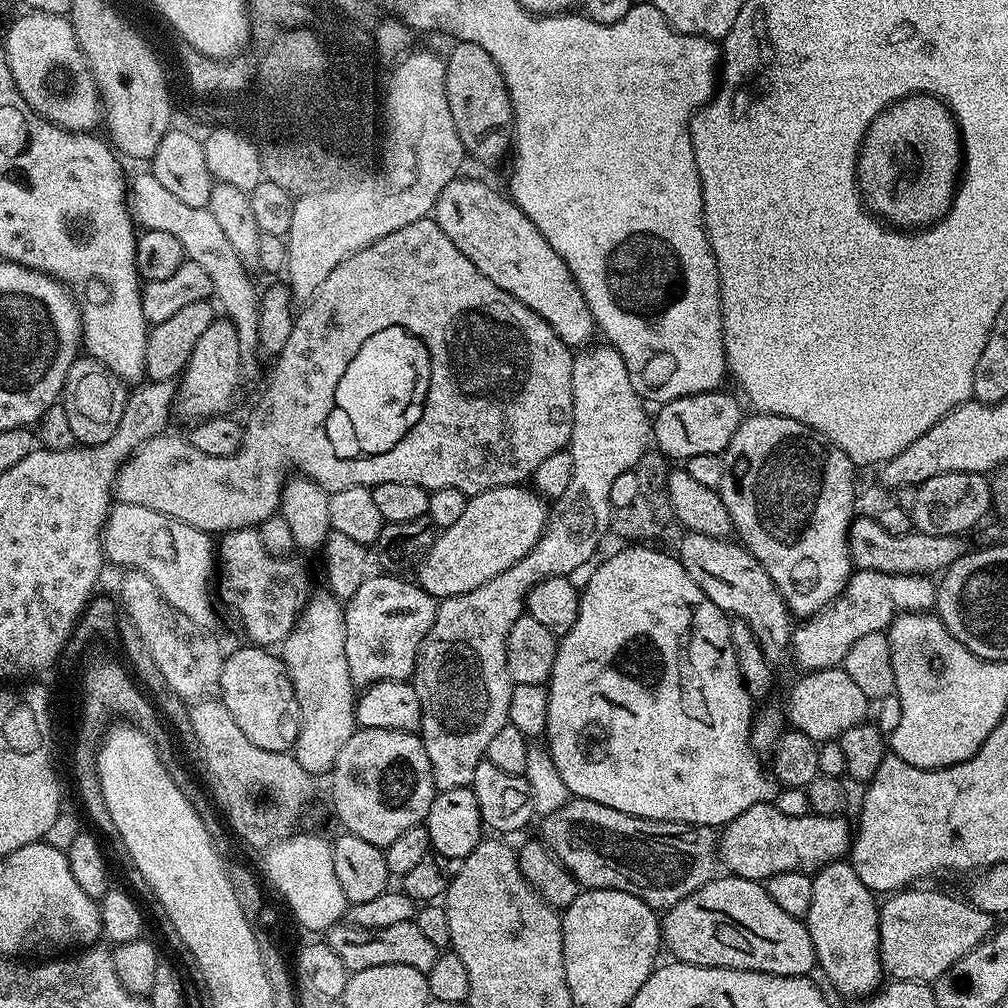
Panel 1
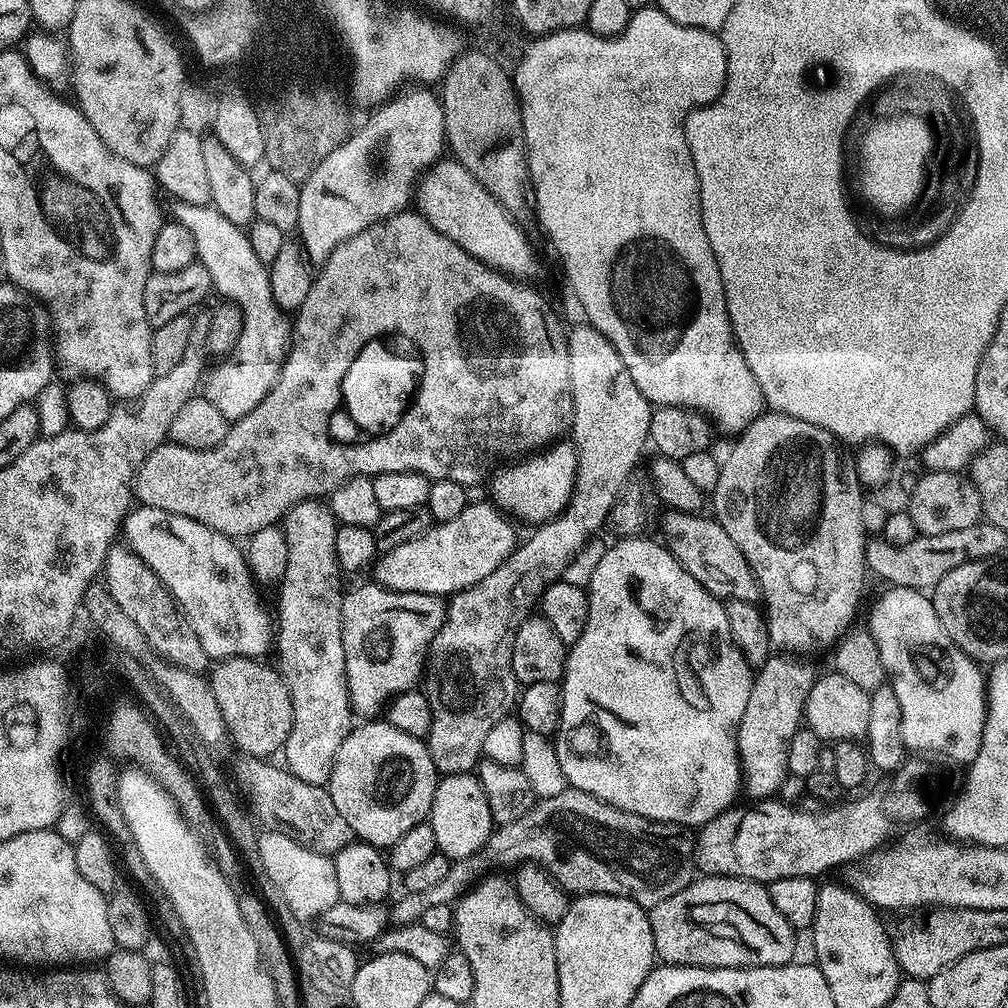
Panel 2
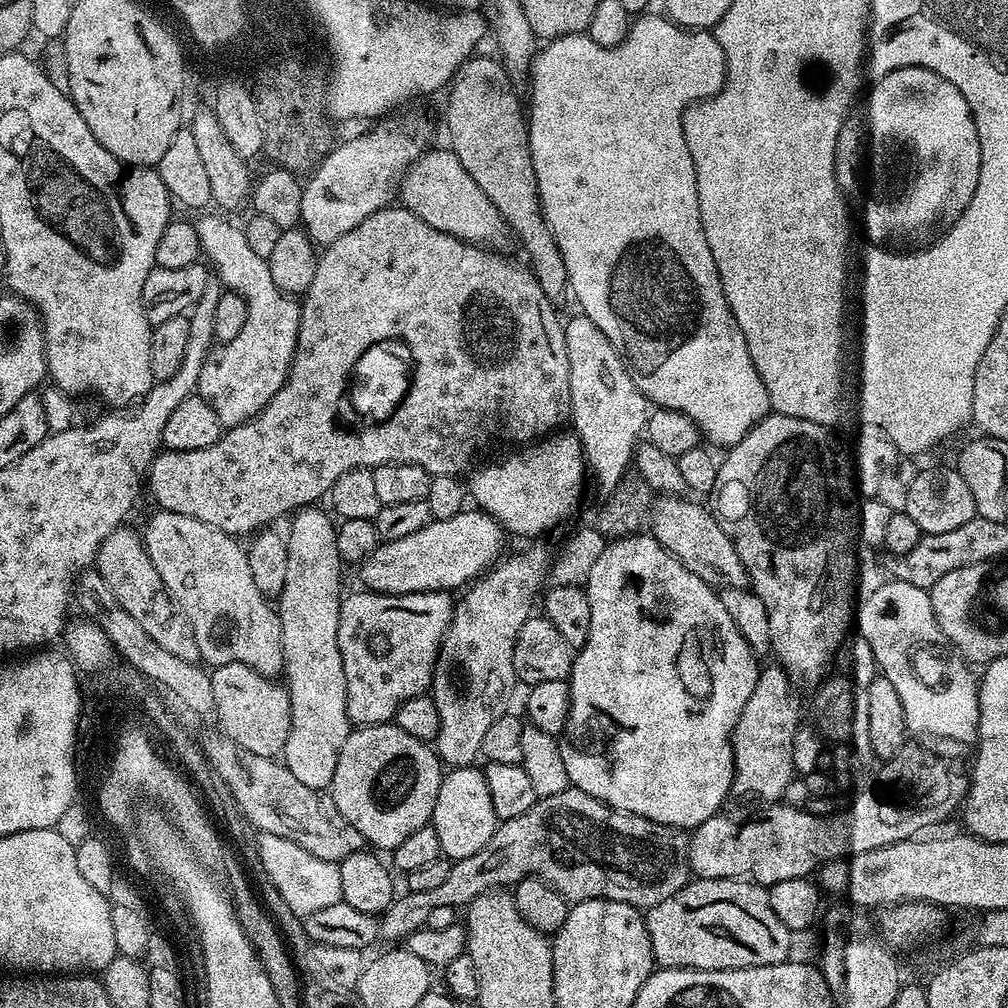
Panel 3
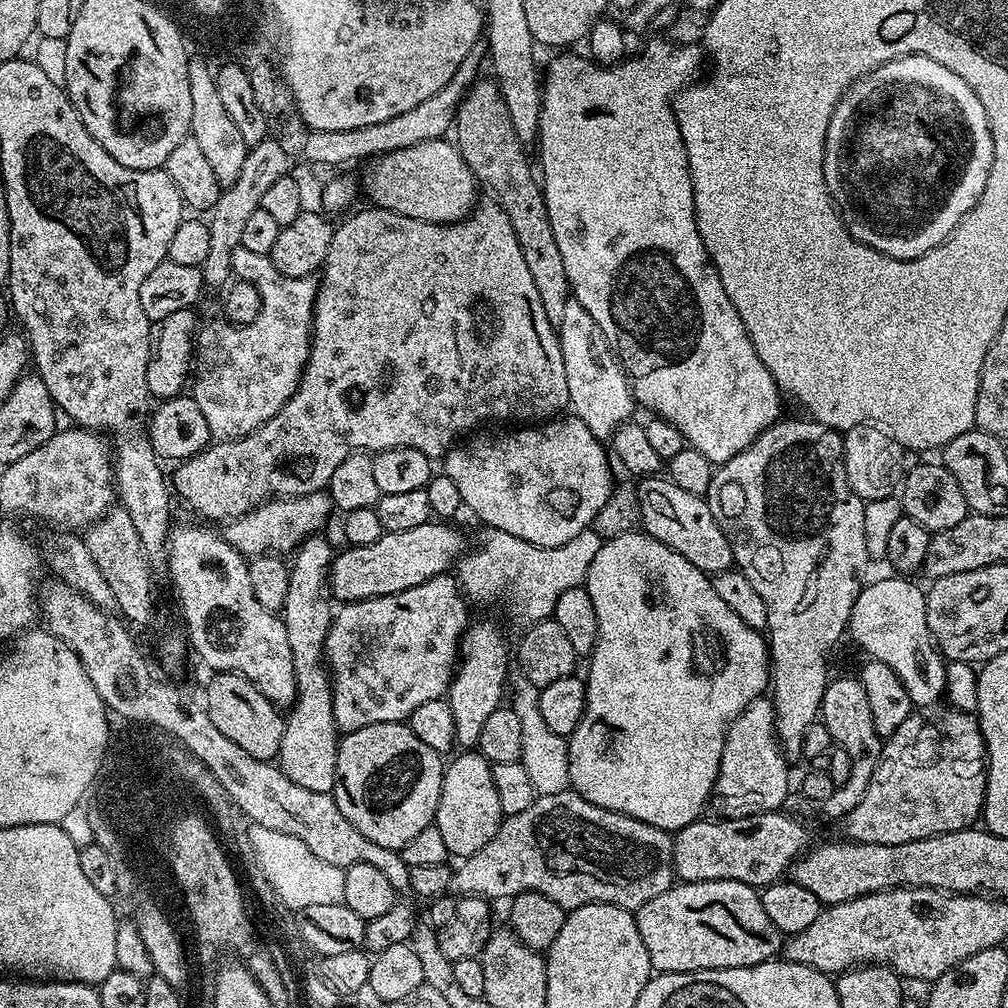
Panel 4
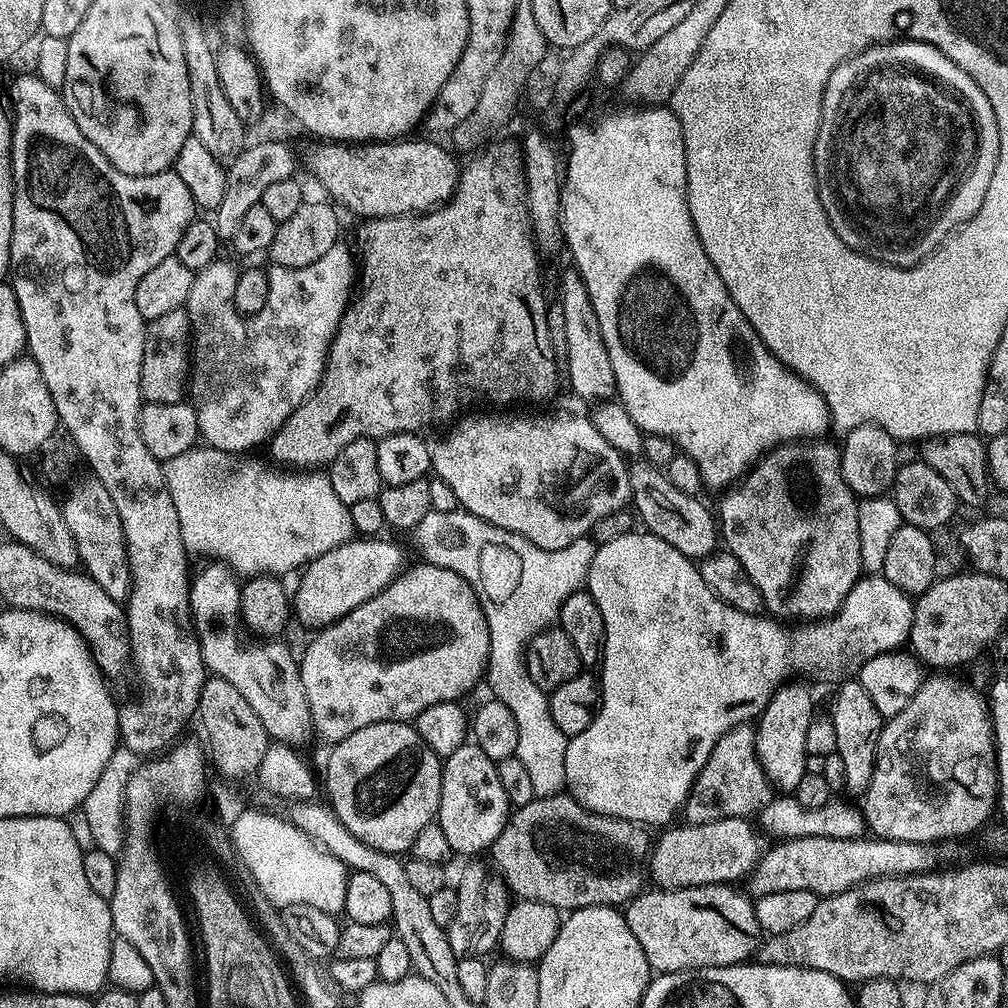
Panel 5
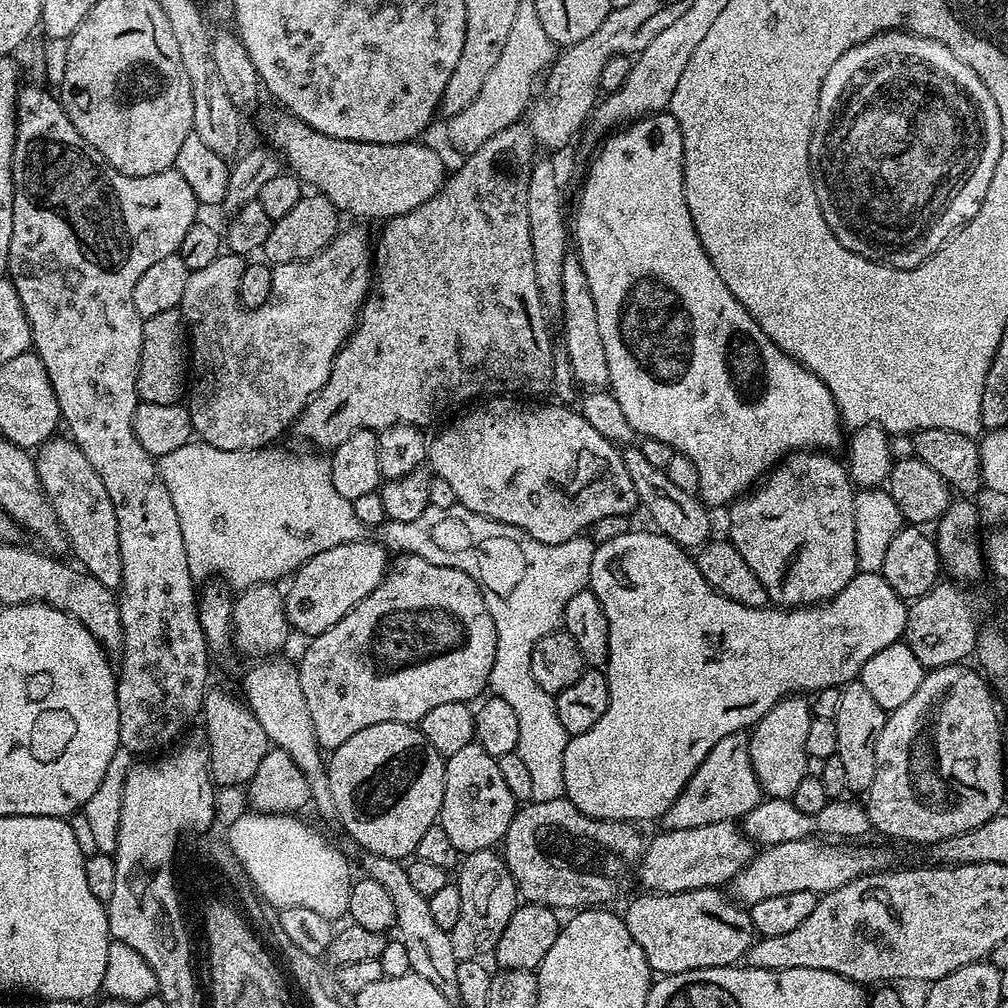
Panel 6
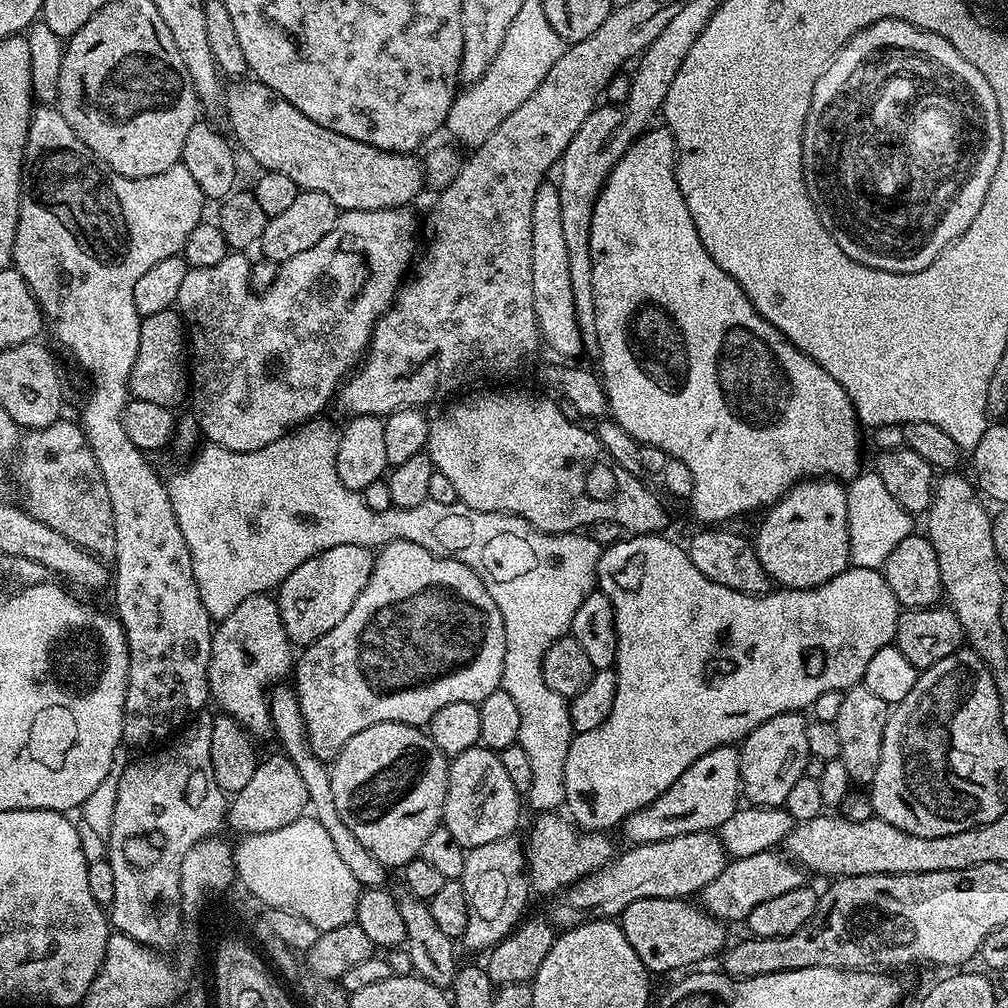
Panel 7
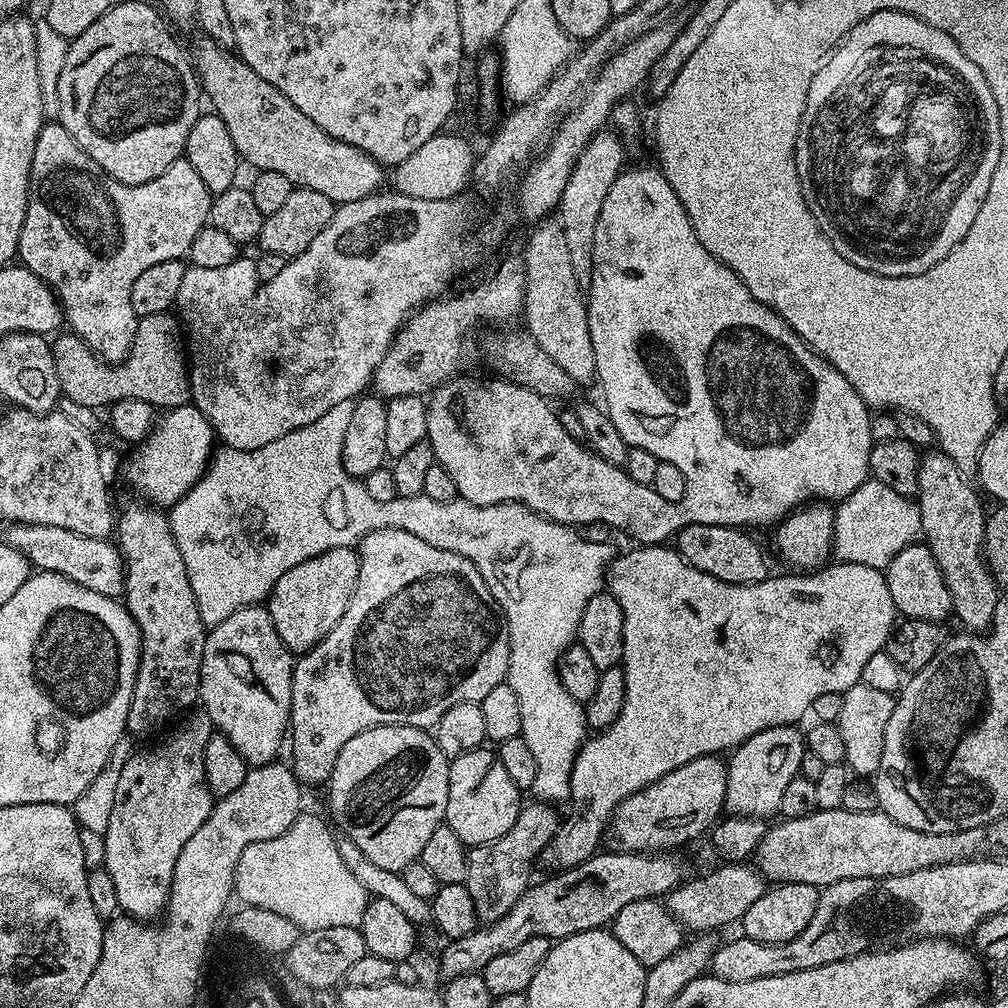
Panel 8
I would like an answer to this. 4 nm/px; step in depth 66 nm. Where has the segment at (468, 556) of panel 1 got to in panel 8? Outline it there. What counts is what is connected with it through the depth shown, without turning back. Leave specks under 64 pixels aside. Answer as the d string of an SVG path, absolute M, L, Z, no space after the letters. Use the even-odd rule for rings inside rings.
M355 547L335 548L302 562L302 566L294 566L294 570L286 570L286 574L278 578L274 590L268 595L266 607L274 620L274 630L278 630L278 638L282 638L289 652L309 652L330 634L330 630L334 630L334 626L338 626L354 594L359 565Z

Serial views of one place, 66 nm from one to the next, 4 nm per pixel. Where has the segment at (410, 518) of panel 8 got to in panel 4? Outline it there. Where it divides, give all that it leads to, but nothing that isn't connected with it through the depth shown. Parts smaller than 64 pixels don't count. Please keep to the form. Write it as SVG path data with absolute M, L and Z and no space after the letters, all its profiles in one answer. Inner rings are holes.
M327 491L273 498L267 504L261 504L259 508L231 521L225 527L228 529L223 529L222 535L245 558L265 554L292 554L305 540L325 531L323 528L327 526L331 512L334 512L334 505ZM497 528L485 533L473 552L465 551L461 555L458 583L473 601L497 600L504 604L505 610L520 626L531 626L539 620L549 619L555 613L558 598L562 598L566 590L579 588L587 581L588 567L590 562L594 562L594 554L598 554L602 543L599 534L591 530L553 548L539 548ZM516 674L511 677L510 706L514 710L514 714L518 714L520 725L522 725L520 764L526 766L526 775L529 776L537 796L562 794L569 791L572 782L568 741L565 737L554 734L554 730L550 730L550 726L546 726L546 721L542 718L542 710L538 710L539 697L540 689L535 688L525 676Z

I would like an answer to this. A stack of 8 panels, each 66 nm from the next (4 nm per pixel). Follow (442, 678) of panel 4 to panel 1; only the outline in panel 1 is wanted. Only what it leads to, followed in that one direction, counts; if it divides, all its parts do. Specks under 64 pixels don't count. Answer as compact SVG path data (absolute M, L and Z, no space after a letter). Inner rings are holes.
M396 574L369 575L346 601L346 662L357 686L383 680L408 680L416 669L416 653L434 626L437 601L419 583Z

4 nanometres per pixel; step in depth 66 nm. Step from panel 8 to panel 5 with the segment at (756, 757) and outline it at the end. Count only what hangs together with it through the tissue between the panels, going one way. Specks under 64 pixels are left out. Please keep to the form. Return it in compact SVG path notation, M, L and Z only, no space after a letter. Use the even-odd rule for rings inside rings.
M785 682L770 698L758 717L756 729L756 756L764 767L764 773L781 793L795 793L798 782L808 771L806 770L806 730L810 726L818 708L812 701L812 692L804 684Z

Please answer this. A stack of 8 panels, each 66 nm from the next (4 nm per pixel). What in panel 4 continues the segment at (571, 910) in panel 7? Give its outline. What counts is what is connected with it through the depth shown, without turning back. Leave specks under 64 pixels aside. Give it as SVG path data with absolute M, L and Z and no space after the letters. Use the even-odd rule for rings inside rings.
M783 811L759 812L737 820L701 818L675 833L672 866L684 882L737 880L760 890L776 883L791 869L794 861L809 847L808 832Z

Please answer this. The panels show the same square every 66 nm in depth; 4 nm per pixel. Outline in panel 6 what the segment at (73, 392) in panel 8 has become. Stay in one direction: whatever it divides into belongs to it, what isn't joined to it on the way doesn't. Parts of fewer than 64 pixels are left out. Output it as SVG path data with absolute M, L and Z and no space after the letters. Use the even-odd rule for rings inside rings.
M179 308L154 314L144 321L142 354L138 366L136 394L141 401L158 403L163 406L179 404L185 399L186 385L190 380L190 341L184 315Z

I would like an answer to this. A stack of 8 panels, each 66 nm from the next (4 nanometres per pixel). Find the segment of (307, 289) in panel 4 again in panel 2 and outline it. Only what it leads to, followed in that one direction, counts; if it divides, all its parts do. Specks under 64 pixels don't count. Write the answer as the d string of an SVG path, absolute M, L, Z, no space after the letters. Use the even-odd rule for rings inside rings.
M178 200L171 206L173 207L171 219L188 231L196 247L196 260L202 266L206 266L206 270L210 270L213 289L217 293L221 292L224 295L221 297L227 303L239 306L240 313L244 315L242 334L238 338L234 350L227 355L225 360L228 361L212 377L210 377L211 375L207 377L202 392L202 396L213 403L229 422L235 422L241 420L246 414L250 414L250 410L254 410L254 406L258 406L258 402L262 402L262 398L266 398L266 394L274 386L280 368L284 365L284 357L288 354L290 324L289 321L284 321L287 320L285 315L272 298L268 268L262 262L258 262L258 254L254 254L254 250L250 250L248 237L239 225L230 222L228 218L222 218L219 210L207 204L190 206L186 202Z

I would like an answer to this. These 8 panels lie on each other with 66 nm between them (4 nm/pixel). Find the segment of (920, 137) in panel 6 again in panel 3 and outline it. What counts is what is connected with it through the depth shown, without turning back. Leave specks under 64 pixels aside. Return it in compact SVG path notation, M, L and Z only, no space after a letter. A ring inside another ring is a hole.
M899 68L890 74L879 77L875 81L872 93L867 93L869 112L866 116L868 124L872 124L872 132L876 136L888 136L888 132L896 132L896 136L924 136L924 140L912 140L912 148L916 148L916 160L920 160L920 168L916 168L916 180L912 180L912 188L908 188L908 200L900 200L900 204L880 204L880 200L864 200L864 192L860 192L860 156L864 156L864 140L860 140L860 128L851 128L845 123L838 134L836 143L836 181L845 197L851 198L858 205L860 220L864 223L864 232L869 241L884 246L887 240L916 240L924 236L936 223L940 216L955 217L963 212L970 202L974 190L978 186L980 173L980 139L976 123L972 117L966 98L946 78L934 74L925 68Z

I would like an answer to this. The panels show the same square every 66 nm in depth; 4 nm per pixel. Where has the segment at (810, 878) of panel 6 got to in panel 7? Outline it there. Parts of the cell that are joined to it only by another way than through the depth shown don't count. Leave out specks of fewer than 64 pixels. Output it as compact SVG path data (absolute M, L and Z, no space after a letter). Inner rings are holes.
M776 850L753 854L750 857L729 859L722 874L718 874L714 882L710 882L698 893L698 903L704 911L721 922L729 922L728 920L744 922L747 921L750 910L754 910L754 906L770 898L779 898L790 890L805 887L804 876L806 876L804 868Z

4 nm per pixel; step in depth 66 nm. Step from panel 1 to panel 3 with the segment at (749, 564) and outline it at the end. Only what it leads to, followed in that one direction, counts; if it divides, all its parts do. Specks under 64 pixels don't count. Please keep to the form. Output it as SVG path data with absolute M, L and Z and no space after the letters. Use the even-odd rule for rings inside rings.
M657 495L652 502L650 513L650 532L656 541L664 547L690 574L698 574L702 582L710 587L723 590L726 588L747 588L750 581L748 571L742 566L742 558L738 558L738 550L734 550L734 542L722 530L720 521L707 507L691 504L687 498L670 495Z

